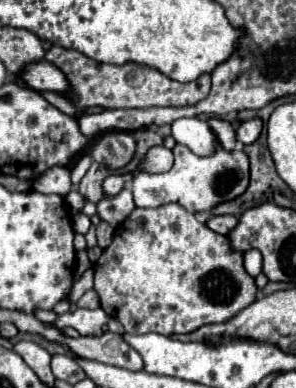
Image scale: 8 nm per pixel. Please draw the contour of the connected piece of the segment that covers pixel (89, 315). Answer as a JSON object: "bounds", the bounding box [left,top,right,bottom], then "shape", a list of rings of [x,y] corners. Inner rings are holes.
{"bounds":[49,309,105,337],"shape":[[[75,309],[63,315],[57,315],[57,319],[49,325],[59,327],[59,329],[73,327],[83,337],[89,337],[89,335],[97,337],[97,335],[103,335],[105,311],[103,309]]]}

